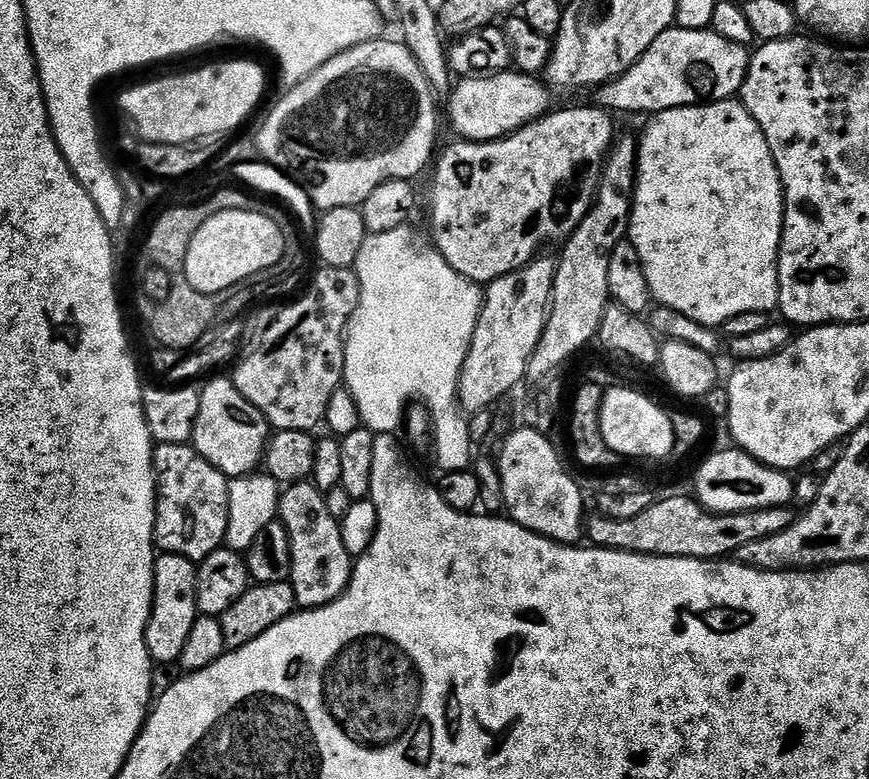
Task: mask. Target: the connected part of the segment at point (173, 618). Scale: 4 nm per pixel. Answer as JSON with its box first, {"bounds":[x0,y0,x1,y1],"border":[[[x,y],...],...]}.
{"bounds":[144,552,201,665],"border":[[[169,552],[157,555],[154,570],[154,590],[152,591],[152,613],[148,619],[148,629],[144,637],[148,652],[157,665],[173,664],[179,661],[186,650],[186,640],[194,630],[196,617],[201,615],[198,606],[197,561],[182,558]]]}

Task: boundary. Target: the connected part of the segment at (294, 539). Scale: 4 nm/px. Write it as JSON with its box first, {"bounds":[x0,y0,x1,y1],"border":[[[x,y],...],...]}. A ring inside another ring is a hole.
{"bounds":[278,482,354,610],"border":[[[311,482],[287,485],[280,494],[278,520],[288,530],[290,554],[292,555],[292,579],[290,583],[294,586],[297,605],[304,610],[321,608],[334,602],[348,589],[348,583],[352,581],[354,558],[347,552],[346,545],[342,540],[341,521],[336,520],[334,514],[330,514],[330,510],[326,510],[324,497],[325,493]]]}

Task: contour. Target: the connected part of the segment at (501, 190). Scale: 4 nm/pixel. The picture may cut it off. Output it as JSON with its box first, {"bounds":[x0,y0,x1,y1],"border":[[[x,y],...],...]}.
{"bounds":[428,106,618,286],"border":[[[599,106],[591,107],[549,111],[500,140],[455,142],[444,153],[439,153],[434,164],[436,173],[432,176],[432,189],[428,192],[428,220],[432,223],[435,251],[459,276],[487,286],[531,264],[541,255],[543,244],[559,245],[561,241],[554,234],[554,228],[560,228],[560,224],[566,226],[574,216],[586,218],[594,201],[576,192],[578,180],[588,180],[592,184],[599,181],[602,165],[618,136],[613,117]]]}

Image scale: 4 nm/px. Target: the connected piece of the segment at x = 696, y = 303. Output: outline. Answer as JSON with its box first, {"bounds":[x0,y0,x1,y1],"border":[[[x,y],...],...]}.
{"bounds":[627,99,784,330],"border":[[[735,99],[718,100],[711,104],[693,104],[691,108],[671,108],[655,113],[644,128],[636,150],[636,186],[632,190],[632,213],[628,215],[627,243],[638,250],[646,282],[652,291],[652,299],[657,305],[678,310],[694,322],[713,330],[719,329],[730,318],[751,312],[771,313],[780,303],[780,283],[776,264],[780,261],[780,239],[784,233],[784,188],[770,146],[754,118],[747,112],[743,103]]]}

